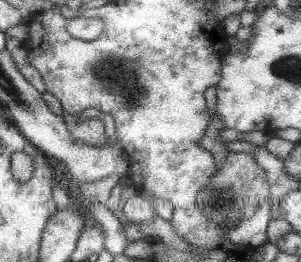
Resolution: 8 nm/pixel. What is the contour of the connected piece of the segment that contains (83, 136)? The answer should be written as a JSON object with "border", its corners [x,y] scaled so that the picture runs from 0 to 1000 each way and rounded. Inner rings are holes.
{"border":[[[206,424],[206,454],[246,542],[272,542],[296,561],[322,565],[359,557],[359,527],[336,462],[322,450],[296,450],[256,469],[249,443],[256,435]]]}

